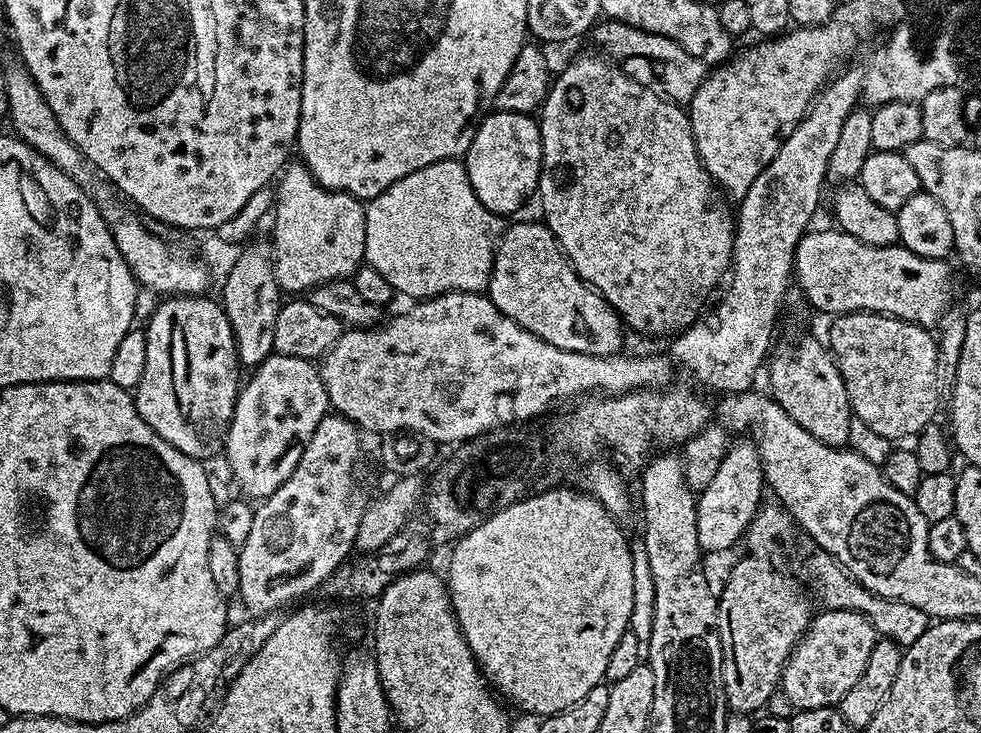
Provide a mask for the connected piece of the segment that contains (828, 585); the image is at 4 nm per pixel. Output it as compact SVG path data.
M820 550L815 553L812 565L809 566L808 572L812 575L811 591L816 591L815 599L824 603L825 609L837 608L838 610L850 610L851 612L861 612L866 616L872 625L875 626L877 633L881 637L889 640L895 640L901 646L907 646L918 642L922 634L926 634L930 618L922 610L910 606L901 600L887 600L881 596L875 596L870 590L866 590L862 585L849 576L829 553Z

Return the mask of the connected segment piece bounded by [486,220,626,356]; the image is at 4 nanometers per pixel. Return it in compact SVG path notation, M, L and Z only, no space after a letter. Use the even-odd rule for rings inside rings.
M543 222L509 223L500 233L486 294L506 318L514 318L518 326L550 342L550 346L558 346L558 350L615 356L623 349L620 347L624 344L626 328L620 317L595 288L580 279L561 252L556 236Z

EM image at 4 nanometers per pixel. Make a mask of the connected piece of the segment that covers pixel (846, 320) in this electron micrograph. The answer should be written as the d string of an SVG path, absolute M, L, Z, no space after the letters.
M846 312L833 320L836 321L828 328L826 344L846 386L855 419L866 422L870 430L893 442L903 441L900 440L903 436L914 438L937 419L936 407L942 399L938 378L938 346L935 335L929 329L899 320L896 316L886 316L882 312Z

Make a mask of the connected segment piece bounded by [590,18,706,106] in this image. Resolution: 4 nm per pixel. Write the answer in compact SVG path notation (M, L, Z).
M601 19L593 27L590 39L597 44L613 61L622 62L624 73L634 82L654 90L654 94L671 100L673 104L688 106L695 92L706 75L706 65L694 54L686 54L678 42L670 38L662 38L658 34L650 34L646 30L638 30L634 26L626 26L617 20Z

